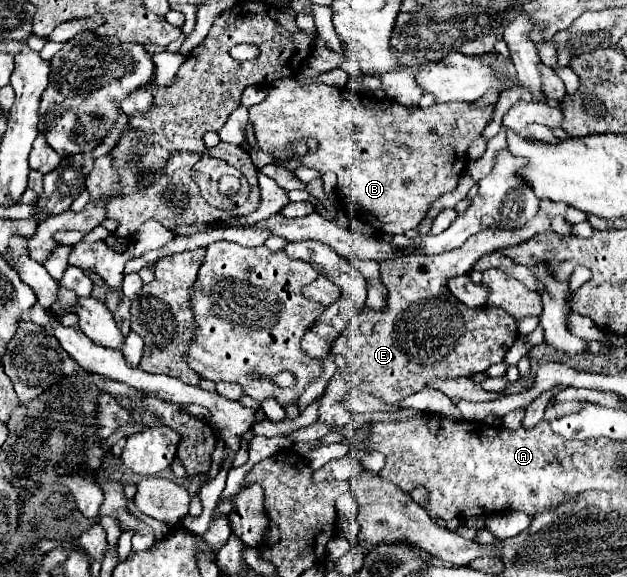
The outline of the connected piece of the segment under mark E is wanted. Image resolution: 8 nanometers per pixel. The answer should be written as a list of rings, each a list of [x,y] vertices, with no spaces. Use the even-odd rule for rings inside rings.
[[[542,201],[538,215],[522,229],[484,229],[450,253],[434,257],[408,255],[398,261],[382,261],[380,281],[388,291],[386,307],[382,311],[358,311],[348,327],[334,339],[330,355],[336,363],[336,373],[328,381],[320,399],[318,421],[332,427],[346,425],[350,413],[342,407],[342,395],[350,389],[362,389],[386,403],[400,403],[408,395],[422,391],[432,377],[470,377],[500,363],[516,341],[516,319],[504,309],[492,305],[476,309],[454,307],[458,301],[448,291],[446,281],[454,273],[470,271],[474,261],[482,255],[494,253],[500,247],[518,245],[520,241],[534,237],[538,231],[550,229],[570,235],[572,225],[564,219],[566,209],[568,207],[562,203]]]

